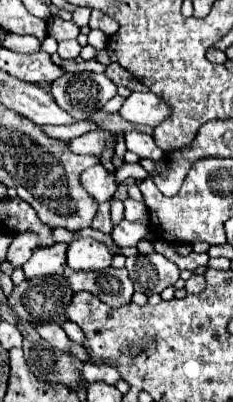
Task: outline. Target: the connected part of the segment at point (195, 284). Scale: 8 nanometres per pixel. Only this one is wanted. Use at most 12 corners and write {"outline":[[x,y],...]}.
{"outline":[[193,273],[185,283],[187,293],[201,293],[205,277]]}

